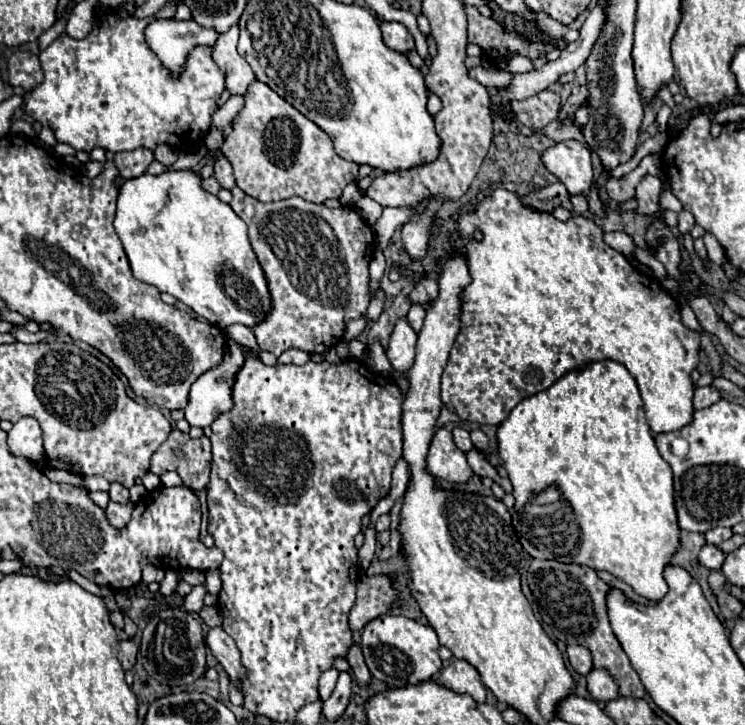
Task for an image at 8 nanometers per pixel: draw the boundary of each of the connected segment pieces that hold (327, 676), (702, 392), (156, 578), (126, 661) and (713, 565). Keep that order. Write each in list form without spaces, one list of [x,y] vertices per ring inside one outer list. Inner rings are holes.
[[[330,668],[330,670],[326,670],[322,676],[320,676],[320,698],[322,700],[328,700],[330,698],[330,692],[334,690],[334,686],[336,686],[336,680],[338,680],[338,670],[336,668]]]
[[[704,386],[704,388],[696,388],[694,392],[694,408],[700,410],[700,408],[708,408],[712,404],[716,404],[720,400],[720,392],[714,388],[714,386]]]
[[[148,564],[144,570],[142,570],[142,580],[146,584],[150,582],[162,582],[164,580],[164,570],[162,568],[156,568],[154,564]]]
[[[122,640],[120,642],[120,650],[118,650],[118,658],[120,658],[120,664],[124,670],[132,670],[134,668],[134,662],[136,662],[136,644],[132,640]]]
[[[706,544],[706,546],[700,550],[700,556],[698,556],[700,564],[706,566],[708,570],[720,570],[722,564],[724,564],[724,558],[726,558],[724,552],[722,552],[718,546],[714,546],[714,544]]]

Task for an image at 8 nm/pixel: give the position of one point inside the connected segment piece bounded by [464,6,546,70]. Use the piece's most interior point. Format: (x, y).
(497, 43)

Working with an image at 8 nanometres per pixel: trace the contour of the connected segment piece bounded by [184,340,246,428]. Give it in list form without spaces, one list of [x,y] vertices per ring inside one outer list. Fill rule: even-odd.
[[[228,342],[228,348],[224,352],[222,364],[210,368],[206,374],[202,374],[190,390],[190,398],[188,398],[188,406],[184,408],[186,420],[190,422],[190,426],[198,426],[198,428],[206,428],[210,426],[220,414],[226,414],[234,408],[234,400],[232,400],[232,388],[234,388],[234,376],[240,372],[242,364],[246,360],[246,352],[242,350],[240,344],[236,342]]]

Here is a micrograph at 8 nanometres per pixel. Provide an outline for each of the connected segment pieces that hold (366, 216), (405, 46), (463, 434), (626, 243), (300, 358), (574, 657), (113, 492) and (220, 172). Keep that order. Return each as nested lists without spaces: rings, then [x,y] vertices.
[[[366,195],[356,202],[355,210],[369,226],[373,226],[382,214],[382,207]]]
[[[382,22],[380,24],[382,28],[382,38],[384,38],[384,44],[400,54],[408,54],[410,50],[416,48],[414,44],[414,38],[412,34],[408,32],[408,28],[404,24],[398,24],[398,22]]]
[[[456,428],[456,430],[452,430],[452,434],[454,434],[456,446],[458,446],[462,452],[470,452],[470,450],[474,448],[474,444],[472,440],[470,440],[470,434],[468,434],[464,428]]]
[[[606,232],[604,240],[606,240],[608,246],[612,246],[618,252],[622,252],[624,256],[632,256],[634,242],[632,242],[632,238],[628,234],[624,234],[624,232]]]
[[[292,348],[292,350],[286,350],[280,358],[278,358],[278,362],[280,364],[306,364],[306,362],[310,362],[312,360],[312,356],[308,354],[308,352],[302,352],[302,350],[296,350],[296,348]]]
[[[580,644],[568,646],[568,660],[578,674],[586,676],[592,670],[592,654],[586,646],[580,646]]]
[[[118,482],[110,484],[110,490],[108,490],[108,494],[110,494],[110,500],[112,500],[112,502],[120,502],[120,504],[126,504],[126,502],[130,502],[128,488],[126,488],[126,486],[122,486],[122,484],[118,484]]]
[[[220,150],[218,152],[210,152],[210,158],[212,158],[212,168],[214,168],[214,178],[220,182],[222,188],[230,190],[236,184],[230,160]]]

